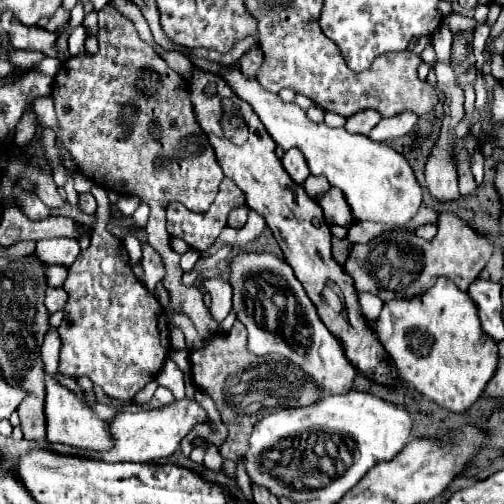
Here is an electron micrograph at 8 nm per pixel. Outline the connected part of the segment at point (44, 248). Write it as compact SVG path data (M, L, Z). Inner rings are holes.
M51 238L39 240L35 254L45 264L63 264L71 266L81 254L81 246L77 238Z

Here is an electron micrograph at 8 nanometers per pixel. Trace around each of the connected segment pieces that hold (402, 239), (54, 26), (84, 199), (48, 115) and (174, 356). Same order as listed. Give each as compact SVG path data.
M443 212L439 216L439 232L431 242L423 238L409 236L409 230L391 230L367 244L353 244L351 254L343 270L353 278L357 290L377 294L383 302L393 298L411 298L415 294L427 292L437 280L437 276L453 278L453 282L465 292L469 284L487 266L493 252L493 242L487 236L479 236L465 220L459 220L453 212Z
M59 8L53 16L51 16L51 20L49 20L49 24L47 24L47 30L51 30L51 32L57 32L65 22L69 20L69 12L65 10L65 8Z
M83 192L83 194L79 194L79 208L83 210L83 212L87 212L87 214L93 214L95 212L95 208L97 208L97 204L95 204L95 198L93 198L93 194L91 192Z
M45 94L45 96L35 98L33 100L33 108L35 108L39 120L43 122L43 126L53 128L53 132L57 132L57 136L59 136L59 128L57 128L57 120L55 120L55 110L53 110L53 96Z
M171 350L169 352L169 358L187 374L189 372L189 352L183 350L183 352L177 352L177 350Z

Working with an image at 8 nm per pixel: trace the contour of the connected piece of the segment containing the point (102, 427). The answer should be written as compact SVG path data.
M45 376L45 418L47 418L47 440L49 442L61 442L61 444L71 444L77 448L87 448L87 450L109 450L113 446L113 438L107 432L107 424L91 412L69 388L61 386L57 380L51 376Z

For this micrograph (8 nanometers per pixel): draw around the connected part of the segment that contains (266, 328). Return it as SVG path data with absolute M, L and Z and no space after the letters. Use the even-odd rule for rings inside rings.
M255 252L237 256L231 264L233 308L237 320L247 328L247 342L253 354L281 354L299 364L307 376L319 386L319 400L353 390L357 378L355 366L347 360L343 344L329 332L317 314L315 304L309 300L305 288L295 278L293 268L269 252Z

